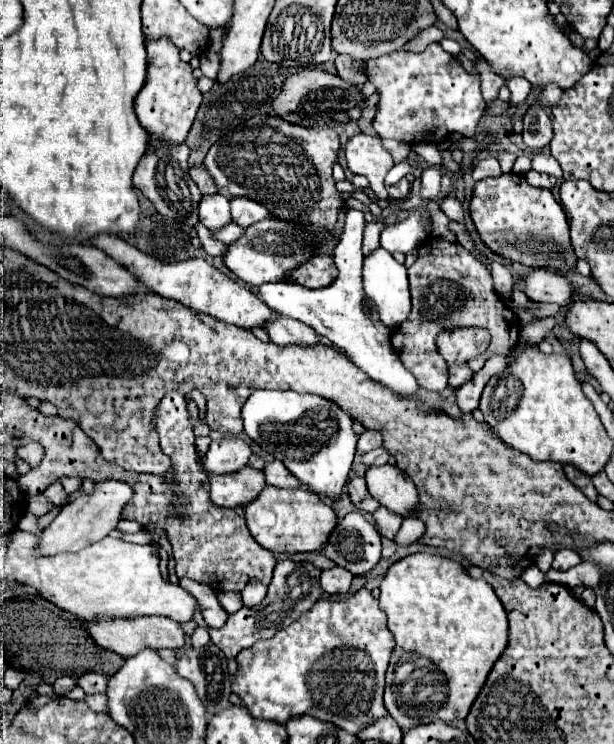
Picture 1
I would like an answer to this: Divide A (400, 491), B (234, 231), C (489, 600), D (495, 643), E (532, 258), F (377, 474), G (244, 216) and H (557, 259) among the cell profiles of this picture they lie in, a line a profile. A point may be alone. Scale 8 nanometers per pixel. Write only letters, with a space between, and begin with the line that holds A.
A F
B
C D
E H
G

